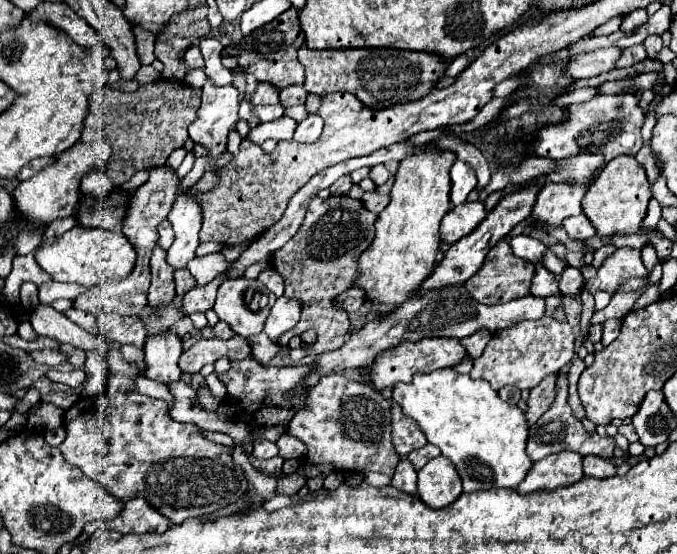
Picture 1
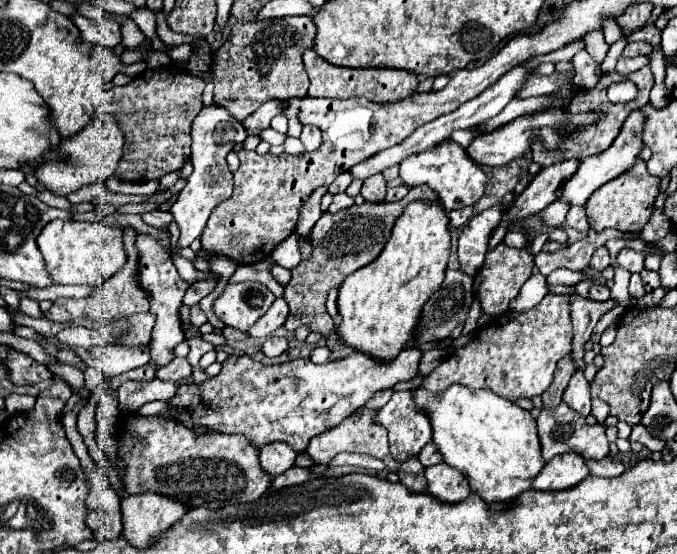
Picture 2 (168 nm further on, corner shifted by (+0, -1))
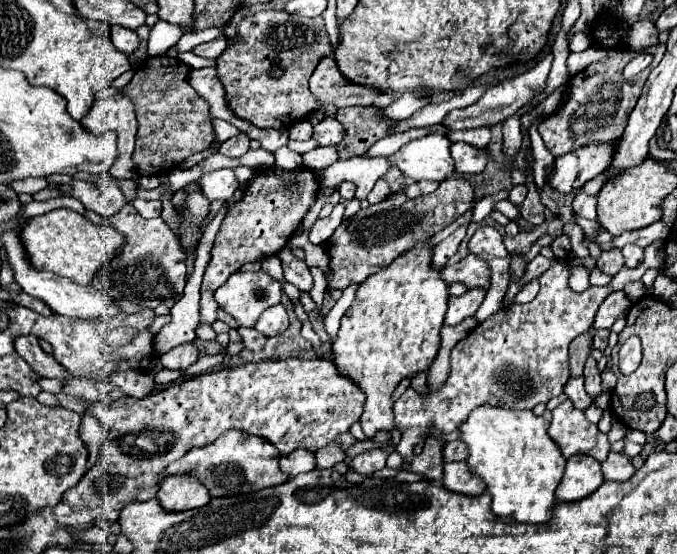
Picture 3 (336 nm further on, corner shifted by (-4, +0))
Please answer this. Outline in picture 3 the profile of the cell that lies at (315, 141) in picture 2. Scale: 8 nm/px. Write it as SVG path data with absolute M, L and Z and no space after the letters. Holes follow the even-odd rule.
M329 114L329 116L323 118L321 124L315 126L313 138L321 146L335 146L335 144L339 144L345 138L345 128L343 128L343 124L333 114Z

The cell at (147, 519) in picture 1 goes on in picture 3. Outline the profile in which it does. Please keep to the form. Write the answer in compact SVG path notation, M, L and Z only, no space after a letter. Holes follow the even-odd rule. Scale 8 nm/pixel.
M195 474L165 476L159 486L157 498L165 510L173 512L201 508L211 500L207 488L203 488L203 484L197 480Z

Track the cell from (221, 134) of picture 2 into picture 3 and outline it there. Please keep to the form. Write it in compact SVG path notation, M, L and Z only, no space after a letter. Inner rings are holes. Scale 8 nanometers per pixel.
M219 169L211 174L203 174L199 178L203 194L213 202L213 200L229 200L235 190L239 188L239 180L233 169Z

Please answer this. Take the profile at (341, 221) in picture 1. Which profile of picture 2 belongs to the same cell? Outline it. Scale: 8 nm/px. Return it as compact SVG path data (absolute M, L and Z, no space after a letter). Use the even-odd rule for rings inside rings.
M425 185L413 187L401 201L395 203L361 203L351 205L347 209L341 209L337 213L325 211L315 223L315 227L309 233L309 243L313 247L309 259L301 259L297 267L291 269L291 281L285 287L285 301L289 305L289 317L283 325L287 331L295 331L301 325L311 327L311 331L321 333L325 339L335 327L335 321L325 311L325 299L329 289L339 287L347 275L351 275L355 269L371 263L379 251L383 249L383 243L387 243L391 233L391 223L399 217L399 211L413 201L413 199L437 199L437 193Z

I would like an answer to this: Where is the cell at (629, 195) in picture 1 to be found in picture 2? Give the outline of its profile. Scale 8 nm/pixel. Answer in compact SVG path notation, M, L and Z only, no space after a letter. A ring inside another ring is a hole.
M637 157L635 165L631 169L627 169L619 177L611 179L603 187L599 187L587 199L585 209L587 209L587 219L589 219L591 229L603 231L603 229L611 227L611 229L629 231L629 233L641 231L653 213L653 203L655 203L655 197L659 195L659 181L661 181L659 177L649 175L645 161Z

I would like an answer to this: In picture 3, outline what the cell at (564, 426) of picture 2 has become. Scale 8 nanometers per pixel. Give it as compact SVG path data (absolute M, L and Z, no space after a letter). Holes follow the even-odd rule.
M565 400L553 410L549 436L559 444L565 458L571 458L573 454L587 454L603 462L609 454L607 434L599 432L597 424L591 424L571 400Z

